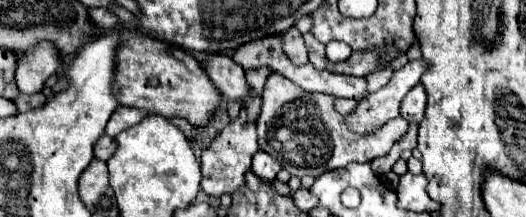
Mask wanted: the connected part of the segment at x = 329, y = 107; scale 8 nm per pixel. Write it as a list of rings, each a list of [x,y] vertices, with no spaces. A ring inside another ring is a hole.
[[[277,72],[267,78],[261,100],[263,106],[257,120],[259,148],[277,158],[279,164],[293,176],[321,176],[323,172],[343,168],[349,162],[371,162],[385,156],[409,130],[409,124],[399,116],[369,136],[357,136],[345,126],[343,116],[335,112],[333,96],[305,92]]]

